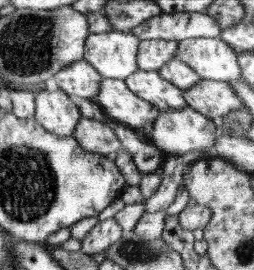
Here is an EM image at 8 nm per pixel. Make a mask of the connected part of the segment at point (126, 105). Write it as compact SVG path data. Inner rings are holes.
M102 79L95 102L109 118L138 131L145 124L153 124L161 112L145 99L135 96L124 79Z

